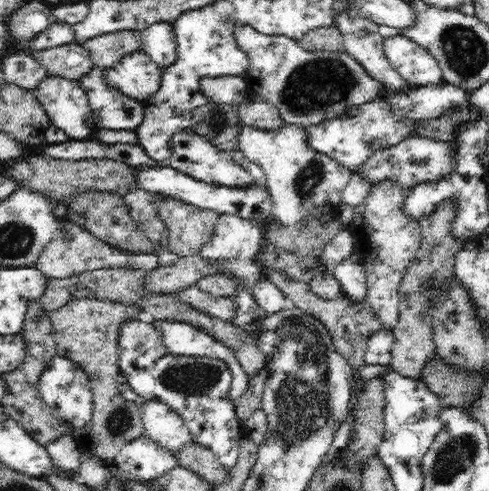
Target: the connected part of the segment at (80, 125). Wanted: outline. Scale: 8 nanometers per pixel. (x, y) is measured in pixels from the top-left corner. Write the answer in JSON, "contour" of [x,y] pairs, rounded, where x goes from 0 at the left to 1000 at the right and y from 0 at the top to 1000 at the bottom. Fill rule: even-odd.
{"contour":[[[98,153],[80,167],[72,191],[80,212],[96,228],[96,240],[100,240],[104,255],[129,263],[141,283],[178,285],[194,271],[198,253],[190,240],[178,191],[162,165]]]}

